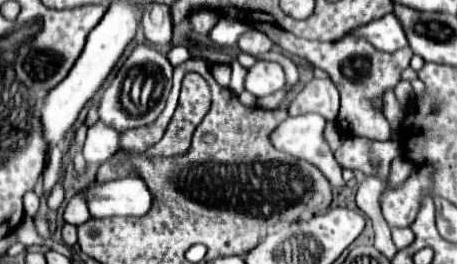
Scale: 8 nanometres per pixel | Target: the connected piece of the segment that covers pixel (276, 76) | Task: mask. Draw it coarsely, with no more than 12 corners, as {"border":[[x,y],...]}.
{"border":[[257,61],[247,69],[245,91],[255,97],[285,87],[279,63]]}

